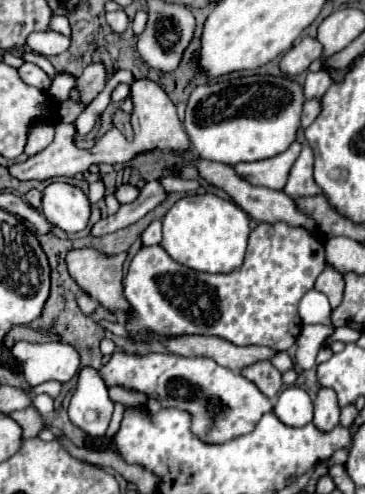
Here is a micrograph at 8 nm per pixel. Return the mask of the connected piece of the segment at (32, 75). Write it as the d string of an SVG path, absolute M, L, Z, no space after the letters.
M25 63L23 67L19 67L19 75L27 85L39 87L39 89L49 89L51 87L51 77L37 65L33 63Z

